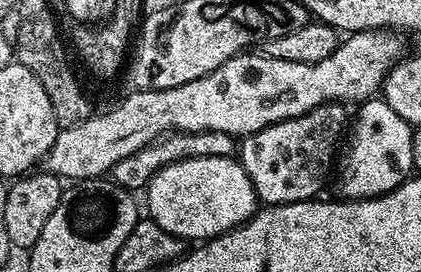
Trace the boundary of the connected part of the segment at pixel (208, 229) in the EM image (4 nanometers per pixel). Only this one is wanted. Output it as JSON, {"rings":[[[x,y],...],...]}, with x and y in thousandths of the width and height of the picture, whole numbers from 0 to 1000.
{"rings":[[[449,581],[411,596],[361,647],[344,695],[356,805],[382,846],[437,890],[489,890],[584,824],[610,776],[610,724],[591,640],[565,585]]]}

